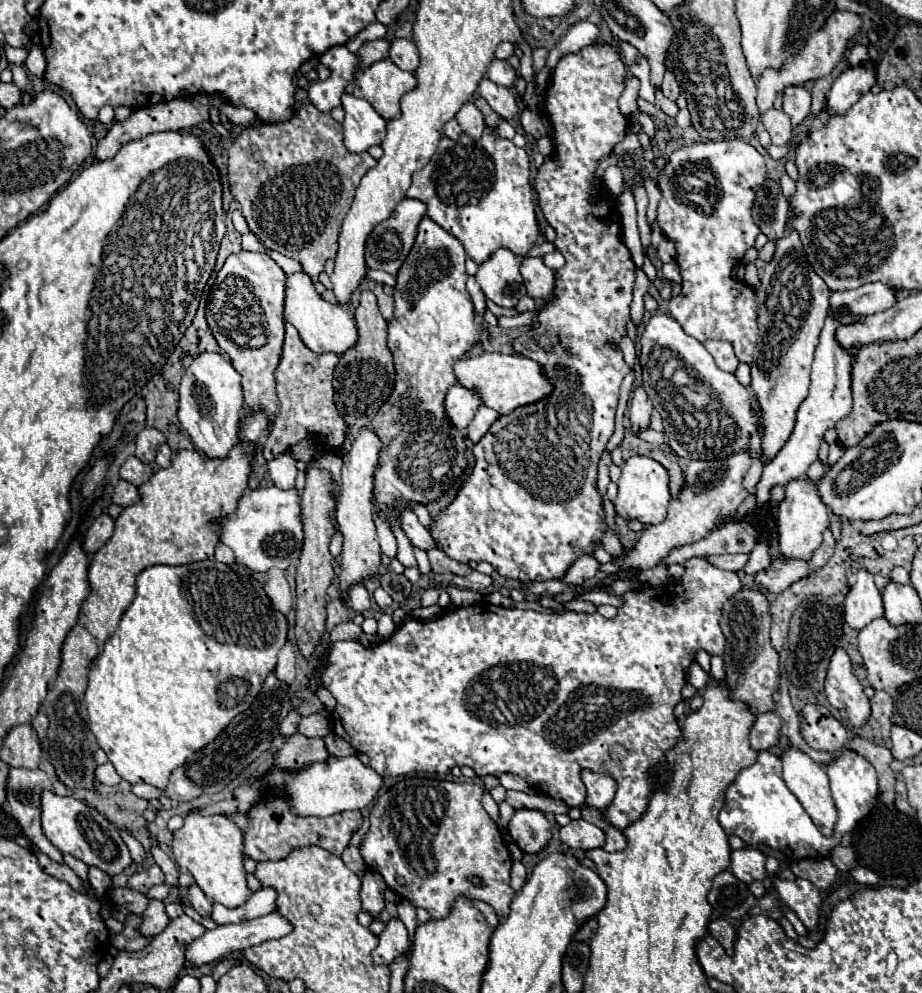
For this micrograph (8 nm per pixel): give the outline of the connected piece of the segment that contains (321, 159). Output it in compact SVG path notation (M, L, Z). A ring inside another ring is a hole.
M307 104L291 122L245 128L229 148L227 178L257 240L265 248L297 260L303 272L317 282L325 260L337 254L337 236L355 188L375 164L377 160L369 152L347 152L341 124L331 114ZM265 150L269 154L263 156Z

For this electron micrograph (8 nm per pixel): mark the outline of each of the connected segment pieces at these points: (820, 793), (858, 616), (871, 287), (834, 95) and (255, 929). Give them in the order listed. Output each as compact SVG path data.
M789 748L783 756L783 780L787 784L787 788L797 796L797 800L803 804L803 808L807 810L807 814L811 816L811 820L815 822L815 826L821 830L821 834L831 836L835 822L837 822L837 810L831 798L831 790L829 790L829 778L827 772L815 764L807 754L803 754L797 748Z
M857 570L855 584L845 596L845 622L861 630L879 616L883 616L883 600L873 582L873 574L869 570Z
M871 282L847 292L831 292L833 310L841 310L847 306L857 316L883 312L891 308L895 302L897 302L897 294L881 282Z
M857 66L847 68L831 86L827 94L827 112L829 116L845 114L869 88L875 84L875 66Z
M277 910L271 912L271 914L265 914L265 916L259 916L259 918L253 918L253 920L247 920L247 922L241 922L241 924L227 924L227 926L219 926L215 930L207 930L201 938L197 938L189 948L187 948L187 962L189 966L203 966L203 964L211 964L215 960L221 960L221 958L227 958L231 956L233 952L241 952L245 948L251 948L255 944L261 944L265 940L271 940L271 938L283 938L287 936L289 932L293 930L291 922L287 922L287 918L283 918L283 914L279 914Z

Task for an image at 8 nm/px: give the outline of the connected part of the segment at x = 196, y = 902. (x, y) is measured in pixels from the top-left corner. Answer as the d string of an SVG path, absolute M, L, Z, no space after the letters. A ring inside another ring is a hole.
M193 884L193 886L187 890L187 902L189 902L203 918L211 918L213 904L211 904L211 900L201 892L201 888L199 888L197 884Z

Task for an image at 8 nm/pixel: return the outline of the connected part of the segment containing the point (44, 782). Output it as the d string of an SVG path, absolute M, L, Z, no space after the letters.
M11 768L7 778L7 804L11 806L13 818L19 822L23 834L29 842L43 854L47 854L53 862L63 864L63 854L45 838L41 830L41 794L43 790L53 792L51 778L43 770L27 770L27 768Z

